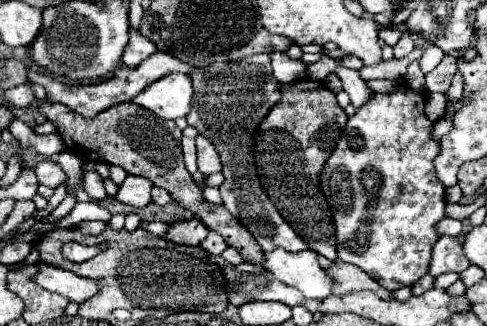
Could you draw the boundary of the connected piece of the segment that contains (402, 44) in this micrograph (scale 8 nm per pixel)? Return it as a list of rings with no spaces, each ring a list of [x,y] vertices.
[[[405,31],[401,39],[393,46],[394,58],[401,59],[401,57],[407,56],[415,47],[414,41],[411,38],[411,34]]]

